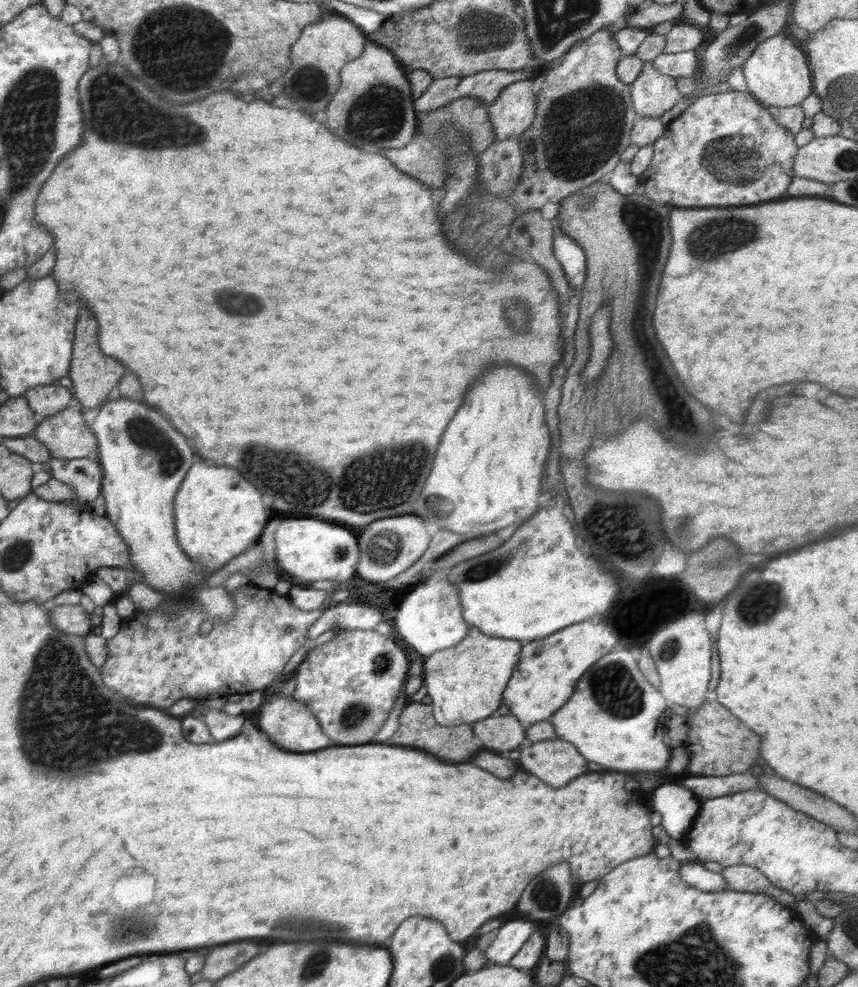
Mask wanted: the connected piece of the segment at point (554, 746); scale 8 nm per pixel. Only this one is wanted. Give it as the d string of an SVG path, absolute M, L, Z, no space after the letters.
M561 737L525 743L518 764L553 787L566 786L588 772L586 758Z

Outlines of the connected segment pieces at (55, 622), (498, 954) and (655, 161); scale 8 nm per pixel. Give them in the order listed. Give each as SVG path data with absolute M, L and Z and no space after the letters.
M52 605L50 624L68 634L88 635L92 630L91 616L80 605Z
M521 918L504 922L492 944L483 951L488 966L509 965L510 959L539 928L538 922Z
M732 91L704 93L679 117L670 121L662 136L653 144L654 155L646 170L639 176L642 194L650 200L673 208L686 206L746 206L754 202L774 200L789 194L789 186L795 182L793 171L797 150L795 135L780 126L764 104L751 93Z

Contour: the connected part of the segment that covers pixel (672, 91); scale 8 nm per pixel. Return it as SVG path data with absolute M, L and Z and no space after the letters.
M646 63L642 73L634 79L634 82L631 82L631 97L637 115L656 118L669 112L680 100L681 93L676 87L676 79L666 76L666 74L660 74L658 70L654 70L652 63Z

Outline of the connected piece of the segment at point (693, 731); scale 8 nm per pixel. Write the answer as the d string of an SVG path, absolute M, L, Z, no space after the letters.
M712 701L700 705L698 711L687 719L686 750L690 751L687 769L693 776L728 776L749 771L761 755L761 738L736 718L727 708L720 706L719 702Z

